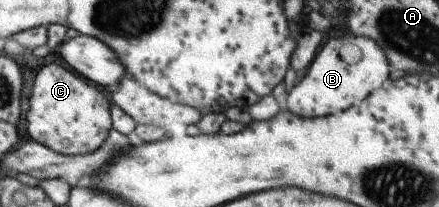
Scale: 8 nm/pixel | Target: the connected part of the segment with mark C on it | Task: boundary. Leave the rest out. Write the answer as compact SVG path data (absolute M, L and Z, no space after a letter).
M58 63L40 67L35 75L26 111L26 133L55 152L87 154L101 146L111 127L111 103L101 87Z

